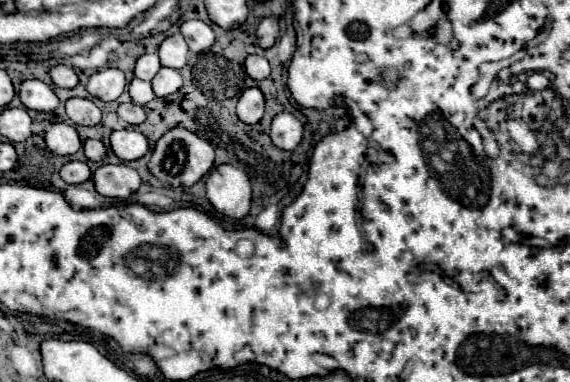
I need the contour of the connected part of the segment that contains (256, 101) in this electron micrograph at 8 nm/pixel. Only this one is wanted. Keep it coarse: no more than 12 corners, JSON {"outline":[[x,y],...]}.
{"outline":[[247,88],[237,102],[237,116],[257,124],[265,110],[259,88]]}

